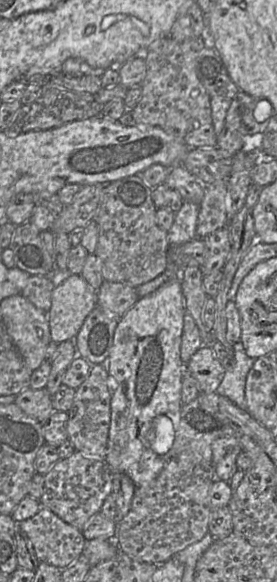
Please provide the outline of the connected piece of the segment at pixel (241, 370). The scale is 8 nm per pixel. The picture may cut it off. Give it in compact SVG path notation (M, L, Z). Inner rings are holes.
M241 342L235 343L233 350L233 364L226 368L216 393L229 398L240 409L247 411L245 385L247 374L252 368L255 359L247 356Z

